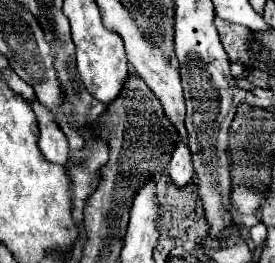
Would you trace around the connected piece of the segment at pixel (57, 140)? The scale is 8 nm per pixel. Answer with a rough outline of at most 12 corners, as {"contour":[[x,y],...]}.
{"contour":[[36,98],[32,108],[48,162],[66,166],[70,148],[52,112]]}

